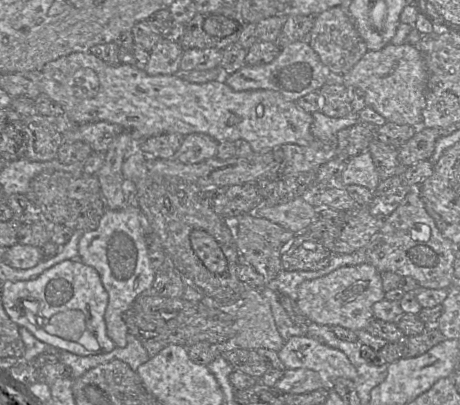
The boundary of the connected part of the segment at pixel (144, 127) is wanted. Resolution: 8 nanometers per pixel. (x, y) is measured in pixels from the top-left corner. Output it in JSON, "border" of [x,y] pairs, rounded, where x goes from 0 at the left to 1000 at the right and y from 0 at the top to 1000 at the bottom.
{"border":[[[161,128],[104,153],[89,173],[91,230],[124,252],[141,277],[141,289],[165,306],[237,301],[272,319],[228,375],[228,398],[211,427],[230,516],[263,519],[276,509],[276,486],[291,486],[291,454],[270,442],[265,412],[278,380],[304,351],[326,338],[372,328],[407,336],[415,328],[441,328],[472,351],[533,346],[550,375],[578,375],[607,368],[615,358],[646,356],[667,360],[685,341],[676,328],[678,281],[648,264],[643,252],[615,240],[607,227],[563,220],[511,225],[485,193],[448,205],[415,205],[389,183],[328,188],[315,173],[263,156],[254,163],[230,158],[198,128]]]}

